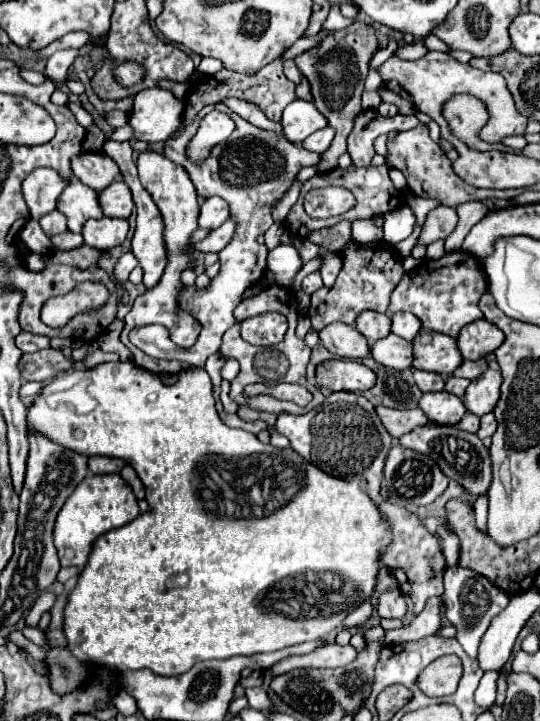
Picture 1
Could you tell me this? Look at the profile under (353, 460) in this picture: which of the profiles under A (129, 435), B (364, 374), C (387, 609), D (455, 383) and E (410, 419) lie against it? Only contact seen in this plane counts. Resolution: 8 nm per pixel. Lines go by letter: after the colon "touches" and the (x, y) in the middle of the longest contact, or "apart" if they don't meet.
A: touches (318, 467)
B: touches (343, 391)
C: apart
D: apart
E: touches (382, 423)

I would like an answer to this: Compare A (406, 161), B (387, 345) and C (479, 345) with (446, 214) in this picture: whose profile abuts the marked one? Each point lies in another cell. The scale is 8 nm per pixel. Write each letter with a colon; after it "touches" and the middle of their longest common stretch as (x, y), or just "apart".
A: touches (447, 205)
B: apart
C: apart

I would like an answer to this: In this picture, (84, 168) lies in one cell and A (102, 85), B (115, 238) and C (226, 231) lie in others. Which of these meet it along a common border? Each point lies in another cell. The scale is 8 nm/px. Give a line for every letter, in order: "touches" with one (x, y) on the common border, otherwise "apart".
A: apart
B: apart
C: apart

